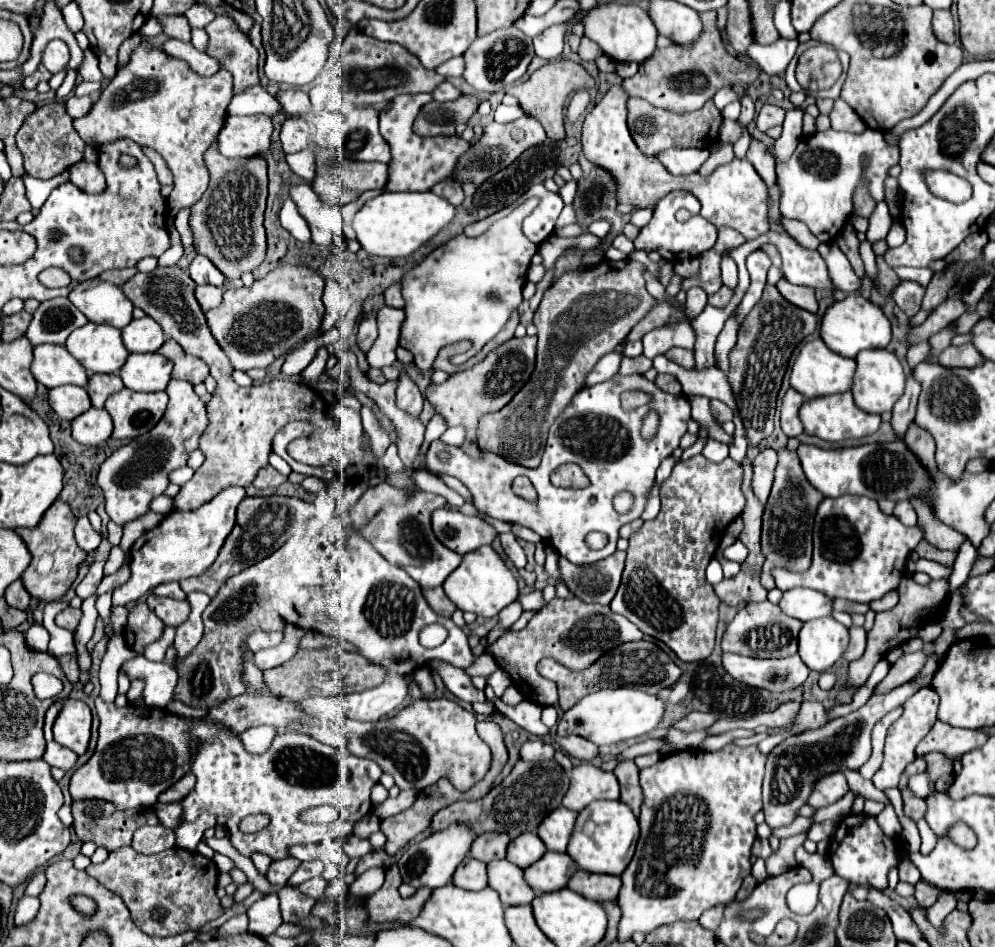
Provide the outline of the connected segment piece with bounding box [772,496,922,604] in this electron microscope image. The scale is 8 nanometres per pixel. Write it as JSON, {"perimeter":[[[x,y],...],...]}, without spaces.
{"perimeter":[[[866,496],[826,498],[814,518],[814,554],[806,572],[790,572],[786,568],[772,570],[776,588],[788,590],[796,586],[814,588],[830,598],[852,602],[872,602],[888,590],[896,590],[906,572],[908,554],[922,540],[920,528],[908,528],[894,516],[884,514],[876,500]]]}

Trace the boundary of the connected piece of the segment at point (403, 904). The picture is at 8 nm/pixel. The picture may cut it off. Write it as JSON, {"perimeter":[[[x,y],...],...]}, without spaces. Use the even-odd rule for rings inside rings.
{"perimeter":[[[390,864],[386,868],[386,880],[384,886],[374,892],[372,896],[366,896],[362,902],[362,908],[368,914],[368,920],[372,922],[386,922],[386,920],[398,920],[398,922],[410,922],[414,920],[424,900],[430,898],[430,888],[420,888],[412,898],[402,898],[398,894],[398,886],[402,884],[400,872],[396,864]]]}

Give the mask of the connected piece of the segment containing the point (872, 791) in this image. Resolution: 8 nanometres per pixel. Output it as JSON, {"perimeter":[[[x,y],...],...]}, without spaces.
{"perimeter":[[[846,772],[846,780],[848,780],[850,790],[856,792],[856,794],[860,794],[862,798],[872,798],[872,800],[878,800],[878,802],[884,802],[884,804],[890,802],[890,800],[884,796],[884,792],[878,790],[878,788],[872,784],[872,780],[862,778],[858,772]]]}

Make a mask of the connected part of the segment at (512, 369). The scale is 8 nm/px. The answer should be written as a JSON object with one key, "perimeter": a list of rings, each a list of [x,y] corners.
{"perimeter":[[[536,336],[512,338],[502,346],[498,346],[496,350],[492,350],[480,364],[450,376],[444,384],[428,386],[426,396],[430,404],[436,408],[436,412],[440,412],[446,418],[448,426],[466,426],[468,434],[462,448],[468,454],[478,456],[480,454],[480,448],[476,444],[478,418],[488,412],[504,408],[514,398],[514,394],[528,382],[530,374],[534,372],[534,362],[536,362]]]}

